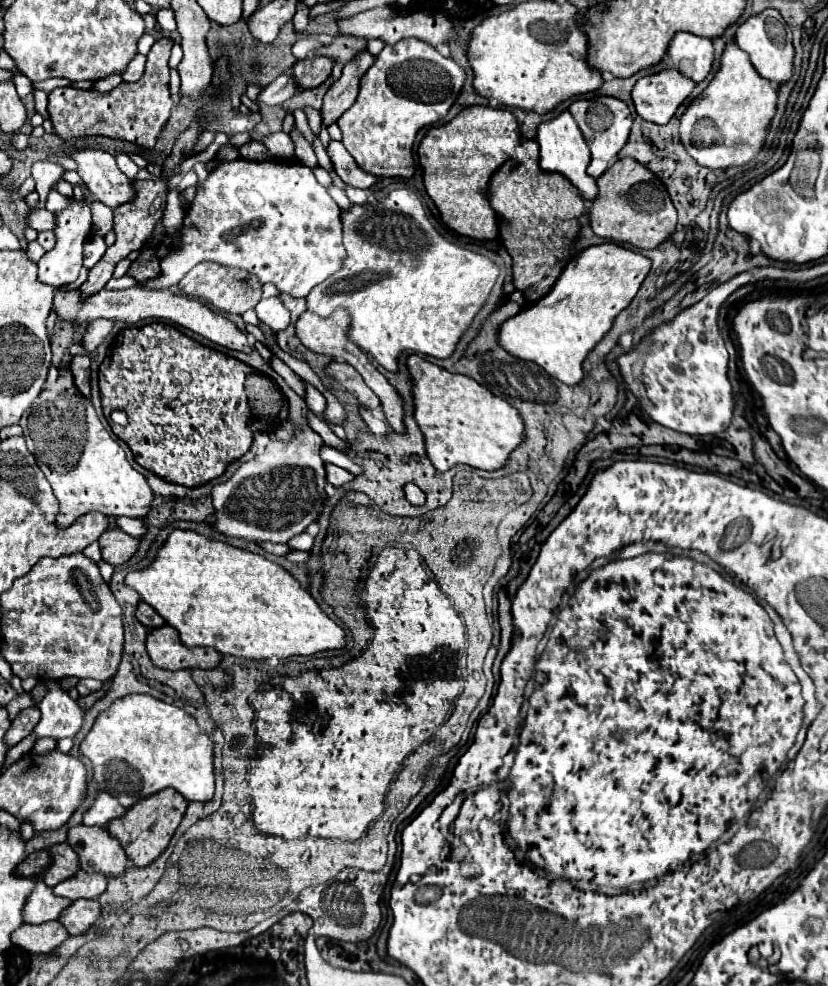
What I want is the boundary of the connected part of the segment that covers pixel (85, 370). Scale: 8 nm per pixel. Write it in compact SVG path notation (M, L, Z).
M79 354L71 362L75 384L81 390L81 394L85 394L85 396L91 396L91 392L89 392L89 364L91 364L89 354Z

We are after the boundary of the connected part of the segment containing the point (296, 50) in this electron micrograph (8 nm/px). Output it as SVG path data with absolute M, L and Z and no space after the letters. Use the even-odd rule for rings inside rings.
M300 39L296 41L296 43L292 47L292 53L297 58L297 60L303 60L305 57L311 55L311 53L321 47L322 44L318 41L312 40L302 40L300 43Z

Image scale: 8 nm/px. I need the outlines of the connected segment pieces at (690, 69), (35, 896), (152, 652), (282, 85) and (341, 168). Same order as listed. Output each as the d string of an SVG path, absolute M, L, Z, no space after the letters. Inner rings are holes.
M675 32L667 48L667 58L683 76L701 82L713 64L713 44L709 38L689 32Z
M35 878L35 888L29 894L29 900L25 902L23 916L25 916L25 922L29 922L29 924L57 920L61 910L69 904L71 904L71 900L55 896L53 890L41 878Z
M171 626L153 628L147 634L147 652L155 666L165 670L183 670L183 668L215 668L221 660L221 654L207 646L189 648L181 644L179 632Z
M281 74L273 84L265 86L259 96L257 96L257 104L267 104L267 106L277 106L283 104L285 100L289 100L293 94L297 92L295 82L291 80L289 74Z
M331 140L329 146L327 146L327 154L329 154L331 162L333 162L335 172L341 176L343 182L347 182L347 184L351 184L355 188L363 188L365 190L365 188L371 188L371 184L377 180L375 176L363 172L355 164L355 160L351 158L351 154L345 150L345 146L341 142Z

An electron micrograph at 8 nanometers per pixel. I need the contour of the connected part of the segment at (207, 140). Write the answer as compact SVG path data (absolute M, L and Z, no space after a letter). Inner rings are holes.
M204 131L203 134L199 137L195 148L193 148L193 156L197 155L206 150L206 148L213 142L215 139L216 132Z

